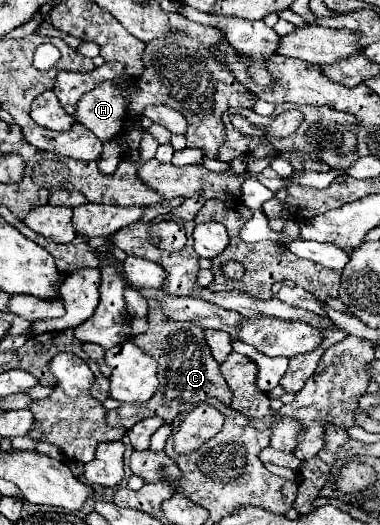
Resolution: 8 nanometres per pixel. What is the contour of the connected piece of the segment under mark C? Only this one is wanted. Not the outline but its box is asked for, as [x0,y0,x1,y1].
[106,302,232,430]

